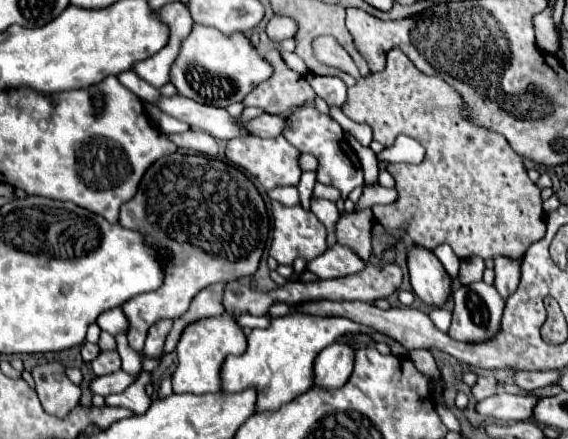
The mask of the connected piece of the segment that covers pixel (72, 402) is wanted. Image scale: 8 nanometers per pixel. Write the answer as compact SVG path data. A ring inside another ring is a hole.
M61 361L37 365L31 371L35 381L35 391L43 409L55 417L65 417L77 403L81 389L69 381L65 375L65 365Z

